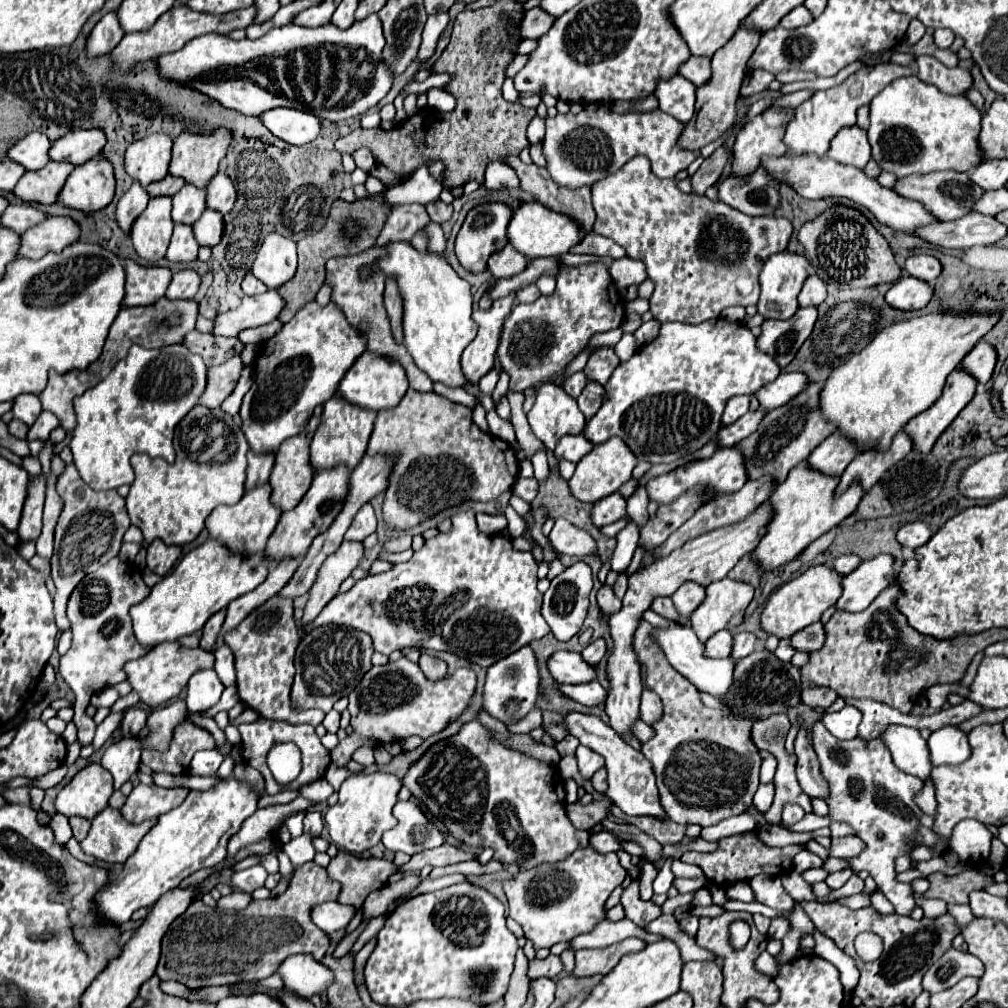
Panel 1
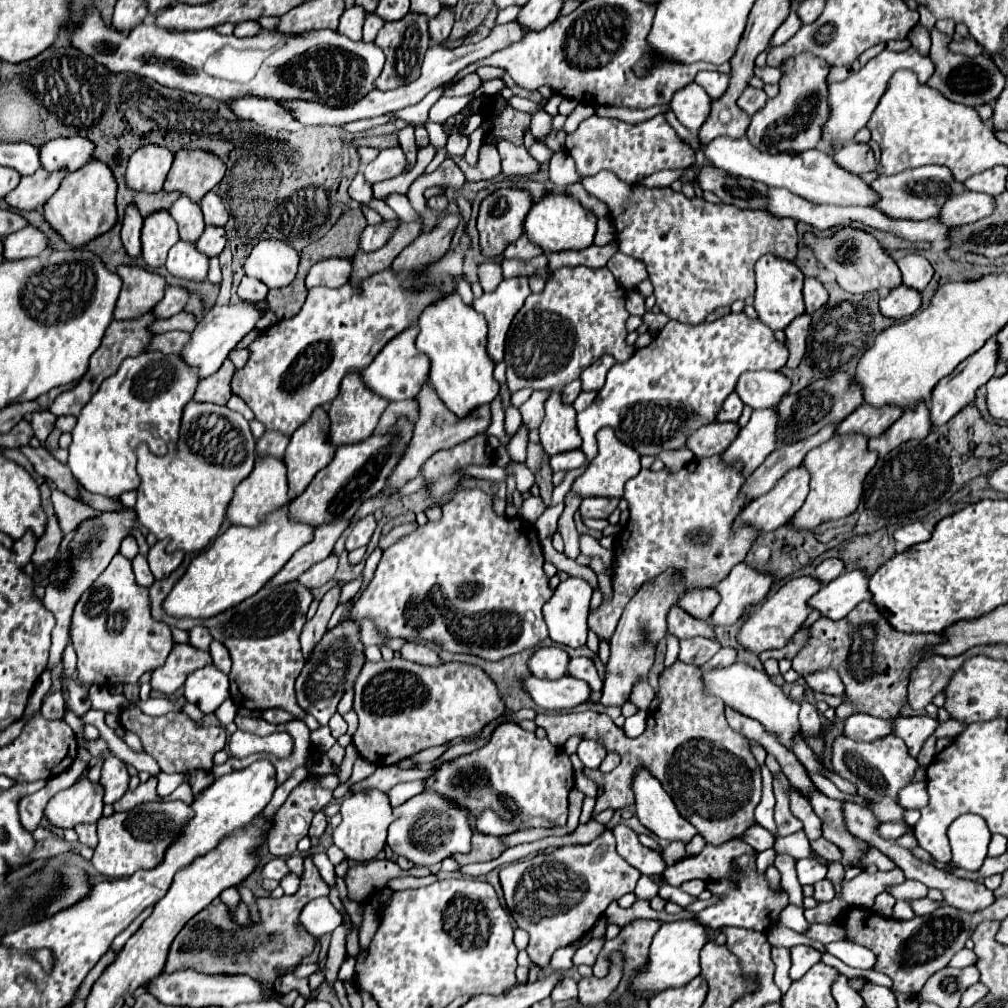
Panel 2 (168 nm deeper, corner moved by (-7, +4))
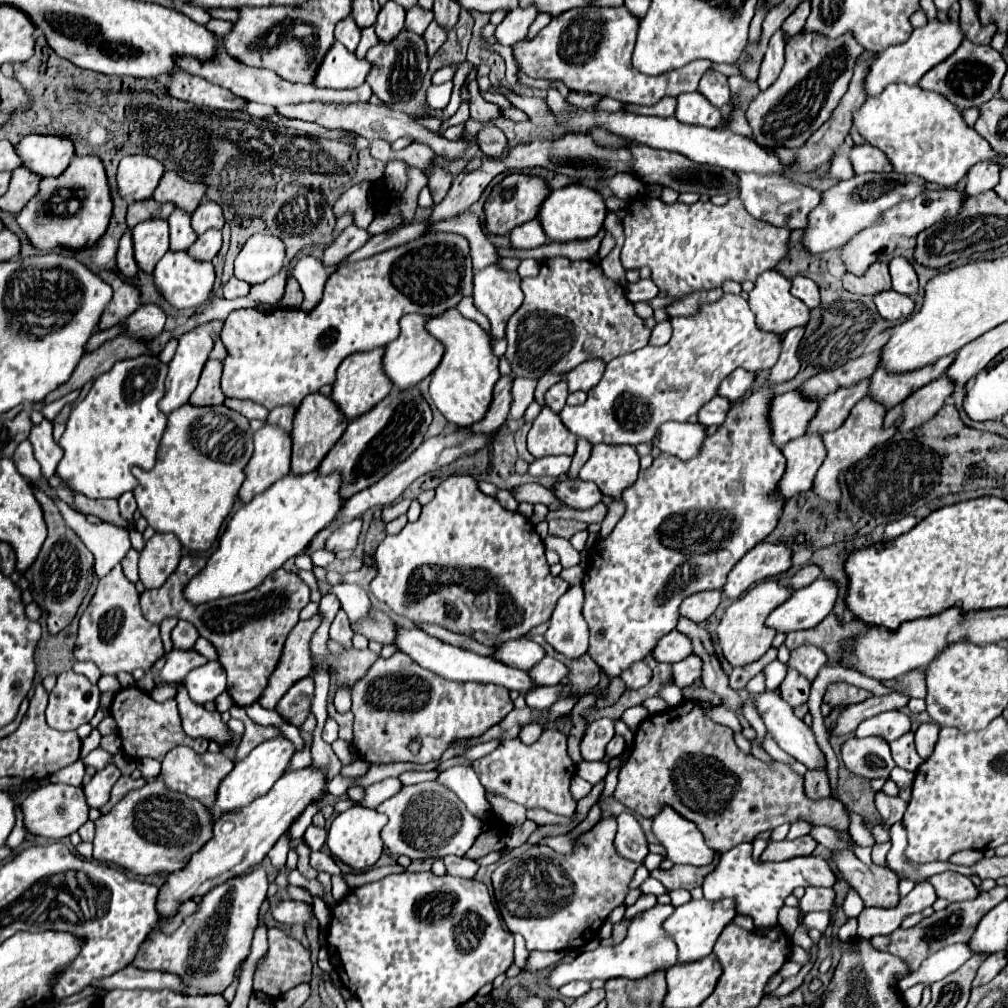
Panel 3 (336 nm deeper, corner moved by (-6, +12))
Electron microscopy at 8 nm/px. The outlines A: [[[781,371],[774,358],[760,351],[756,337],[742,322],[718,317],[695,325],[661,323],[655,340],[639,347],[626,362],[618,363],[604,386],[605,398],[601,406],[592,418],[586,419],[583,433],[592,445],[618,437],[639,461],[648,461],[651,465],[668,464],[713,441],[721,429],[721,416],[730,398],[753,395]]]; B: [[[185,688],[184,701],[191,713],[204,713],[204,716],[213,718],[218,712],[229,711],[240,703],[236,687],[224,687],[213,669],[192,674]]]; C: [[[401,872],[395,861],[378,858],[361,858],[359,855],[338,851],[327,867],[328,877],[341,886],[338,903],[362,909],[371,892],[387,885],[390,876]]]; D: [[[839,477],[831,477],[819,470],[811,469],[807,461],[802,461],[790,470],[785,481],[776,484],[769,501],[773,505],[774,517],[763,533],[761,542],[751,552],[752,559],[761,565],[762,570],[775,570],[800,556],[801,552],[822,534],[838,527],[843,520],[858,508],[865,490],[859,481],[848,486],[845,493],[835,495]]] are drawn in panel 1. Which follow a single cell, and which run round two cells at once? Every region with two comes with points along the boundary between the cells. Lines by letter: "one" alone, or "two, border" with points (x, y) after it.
A: one
B: two, border (225, 687), (217, 701), (202, 712)
C: one
D: one

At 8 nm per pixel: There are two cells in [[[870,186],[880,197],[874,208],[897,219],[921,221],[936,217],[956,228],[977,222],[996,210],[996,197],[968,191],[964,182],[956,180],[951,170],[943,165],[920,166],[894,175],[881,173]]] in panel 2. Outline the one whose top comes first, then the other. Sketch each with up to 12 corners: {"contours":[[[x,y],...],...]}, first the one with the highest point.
{"contours":[[[943,165],[881,173],[870,186],[888,217],[937,218],[968,192]],[[968,191],[949,198],[938,219],[972,224],[996,210],[996,197]]]}

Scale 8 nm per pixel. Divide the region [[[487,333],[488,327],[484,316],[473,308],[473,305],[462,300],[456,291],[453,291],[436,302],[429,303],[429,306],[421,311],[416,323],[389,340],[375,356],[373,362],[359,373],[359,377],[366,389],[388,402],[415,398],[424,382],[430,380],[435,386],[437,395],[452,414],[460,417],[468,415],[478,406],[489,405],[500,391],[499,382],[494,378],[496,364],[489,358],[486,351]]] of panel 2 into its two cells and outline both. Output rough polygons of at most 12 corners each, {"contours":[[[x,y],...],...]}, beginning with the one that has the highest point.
{"contours":[[[456,291],[421,311],[415,345],[457,416],[499,395],[487,322]],[[418,327],[401,331],[359,373],[388,402],[417,396],[429,358]]]}

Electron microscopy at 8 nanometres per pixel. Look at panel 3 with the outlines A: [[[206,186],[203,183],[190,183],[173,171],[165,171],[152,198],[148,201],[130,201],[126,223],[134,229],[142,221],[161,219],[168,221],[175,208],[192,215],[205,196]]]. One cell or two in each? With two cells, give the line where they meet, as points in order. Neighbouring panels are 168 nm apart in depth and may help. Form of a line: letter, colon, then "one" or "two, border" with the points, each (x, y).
A: two, border (152, 199), (161, 203), (170, 202), (175, 207)

